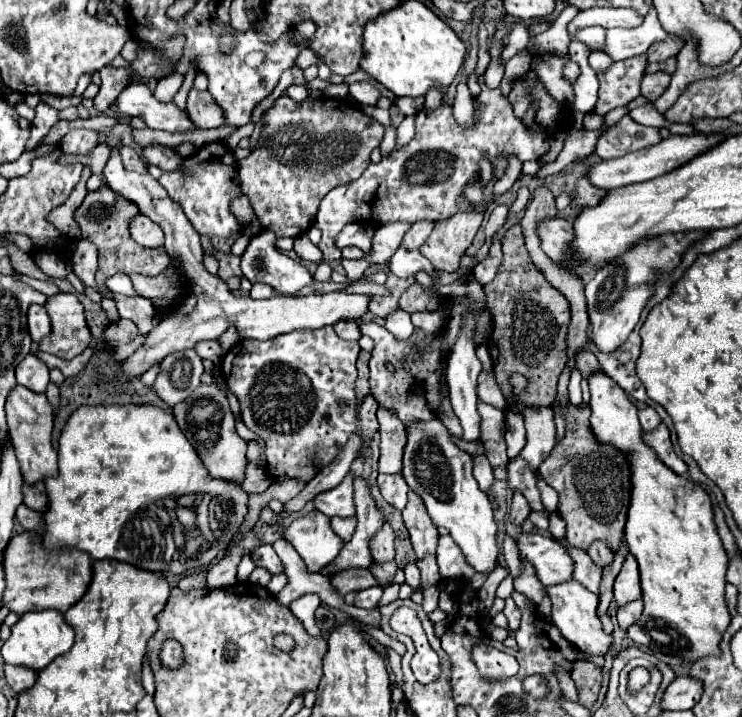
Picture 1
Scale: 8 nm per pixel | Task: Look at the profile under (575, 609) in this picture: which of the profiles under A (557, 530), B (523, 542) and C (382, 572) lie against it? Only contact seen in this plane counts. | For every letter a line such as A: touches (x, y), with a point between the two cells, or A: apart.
A: apart
B: touches (559, 583)
C: apart

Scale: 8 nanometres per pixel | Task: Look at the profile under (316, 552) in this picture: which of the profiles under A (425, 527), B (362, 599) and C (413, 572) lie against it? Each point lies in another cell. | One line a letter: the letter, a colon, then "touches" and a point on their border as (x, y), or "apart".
A: apart
B: apart
C: apart

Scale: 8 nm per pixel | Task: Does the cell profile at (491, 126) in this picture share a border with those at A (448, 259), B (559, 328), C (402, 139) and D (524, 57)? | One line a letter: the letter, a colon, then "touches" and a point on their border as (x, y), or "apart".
A: touches (446, 218)
B: apart
C: touches (413, 135)
D: touches (503, 93)

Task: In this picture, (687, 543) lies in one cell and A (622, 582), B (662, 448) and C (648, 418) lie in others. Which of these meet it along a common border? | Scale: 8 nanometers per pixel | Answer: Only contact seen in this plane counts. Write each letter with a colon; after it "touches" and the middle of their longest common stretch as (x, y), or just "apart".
A: touches (638, 572)
B: touches (659, 459)
C: touches (639, 422)

